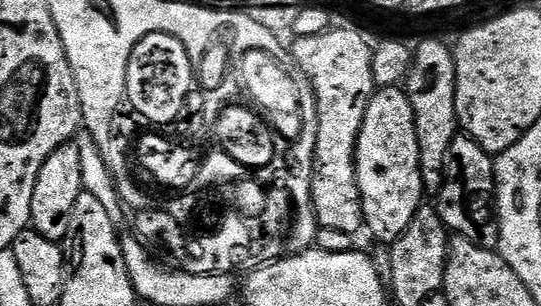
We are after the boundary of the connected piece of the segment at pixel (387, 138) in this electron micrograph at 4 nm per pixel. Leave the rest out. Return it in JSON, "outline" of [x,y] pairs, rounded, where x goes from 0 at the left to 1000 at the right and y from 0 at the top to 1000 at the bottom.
{"outline":[[[695,288],[667,402],[656,542],[677,758],[686,758],[701,794],[726,794],[763,729],[763,703],[786,657],[767,379],[743,288]]]}

